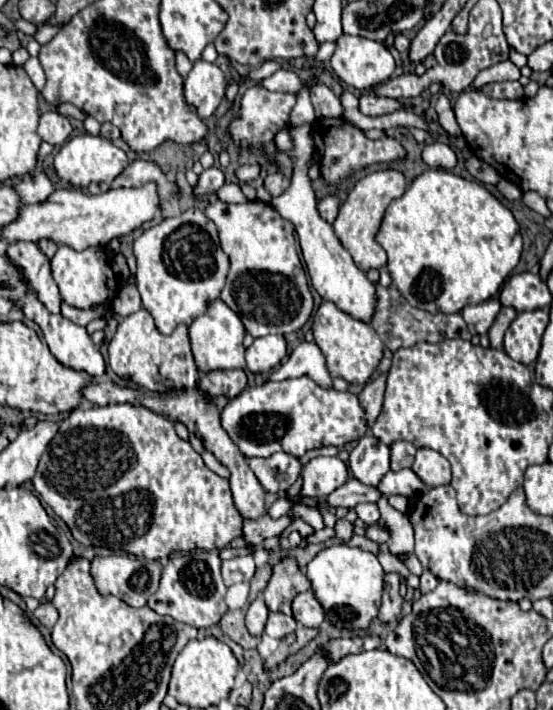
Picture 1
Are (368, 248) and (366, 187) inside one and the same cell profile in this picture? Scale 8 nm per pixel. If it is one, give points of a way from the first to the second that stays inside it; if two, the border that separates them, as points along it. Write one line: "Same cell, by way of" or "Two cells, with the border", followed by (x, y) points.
Same cell, by way of (366, 218)

